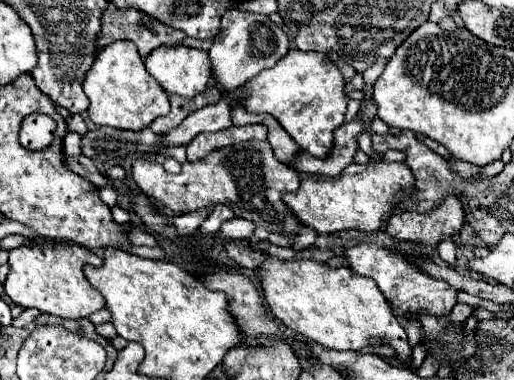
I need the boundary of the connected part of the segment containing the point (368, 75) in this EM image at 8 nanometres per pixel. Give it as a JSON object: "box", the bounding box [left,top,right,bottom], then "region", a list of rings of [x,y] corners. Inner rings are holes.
{"box":[363,60,387,84],"region":[[[377,60],[375,66],[369,66],[369,68],[363,72],[363,80],[365,80],[365,84],[375,84],[375,78],[383,72],[385,64],[387,64],[387,60],[381,60],[381,62]]]}

